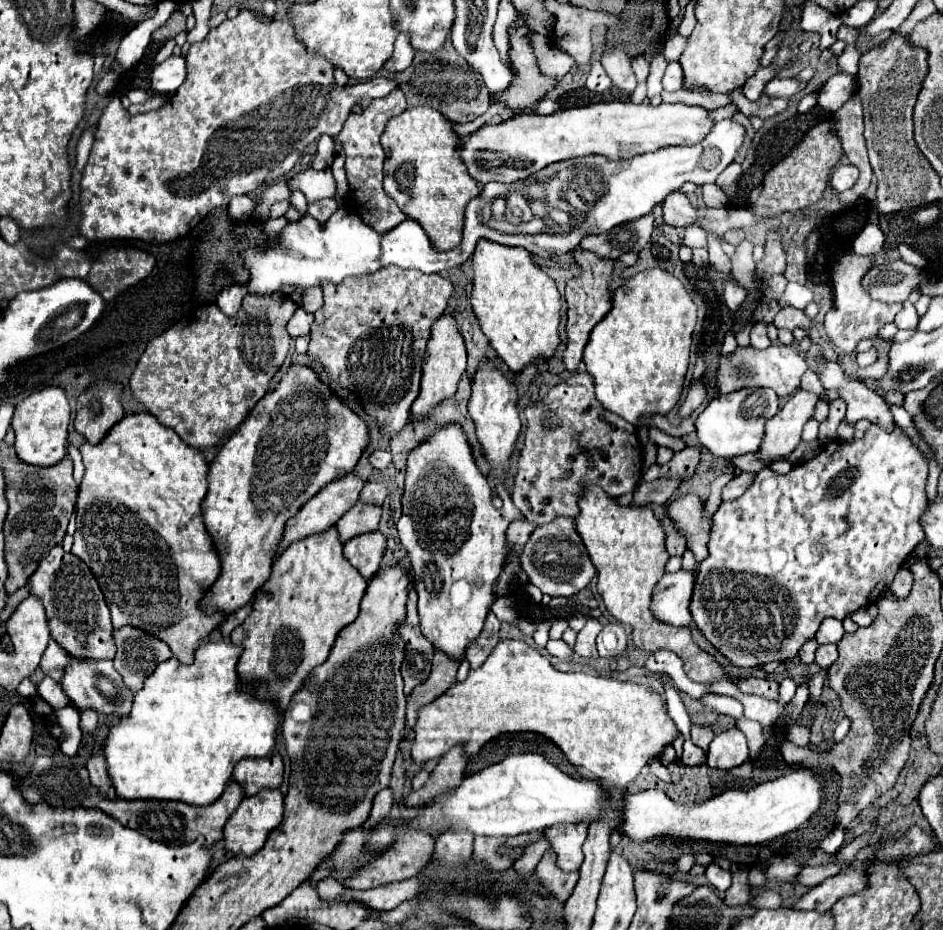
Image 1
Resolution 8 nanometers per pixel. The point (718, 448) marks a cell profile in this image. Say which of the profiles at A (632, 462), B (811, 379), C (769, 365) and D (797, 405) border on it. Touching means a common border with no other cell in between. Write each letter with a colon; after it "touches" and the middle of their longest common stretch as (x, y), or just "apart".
A: apart
B: apart
C: touches (752, 387)
D: touches (764, 427)

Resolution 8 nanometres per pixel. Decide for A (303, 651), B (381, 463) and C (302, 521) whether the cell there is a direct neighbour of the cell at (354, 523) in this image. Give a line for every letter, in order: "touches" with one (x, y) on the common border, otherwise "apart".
A: touches (339, 533)
B: apart
C: touches (346, 511)

